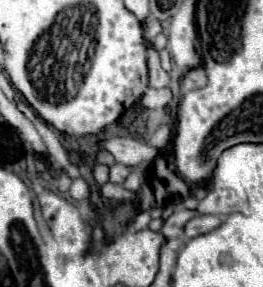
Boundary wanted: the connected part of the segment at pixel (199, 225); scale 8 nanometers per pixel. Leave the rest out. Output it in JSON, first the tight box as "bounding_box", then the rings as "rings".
{"bounding_box":[185,216,221,238],"rings":[[[195,216],[185,224],[185,236],[187,238],[195,238],[201,234],[207,234],[211,230],[215,230],[221,224],[221,220],[217,216]]]}

